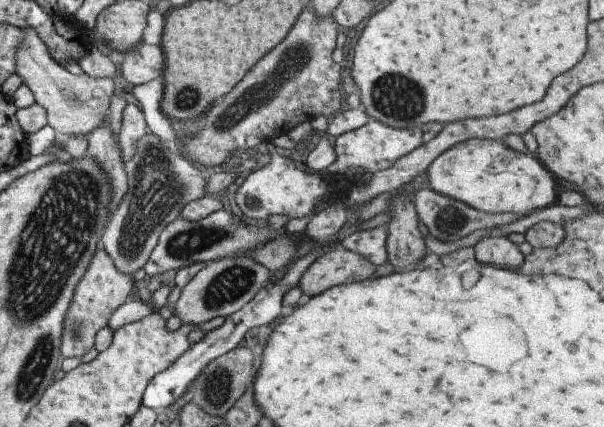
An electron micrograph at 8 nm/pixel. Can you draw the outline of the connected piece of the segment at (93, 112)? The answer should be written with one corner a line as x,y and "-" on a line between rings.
32,28
24,30
24,42
18,46
16,57
19,73
26,77
23,83
32,91
35,102
46,108
47,124
52,126
58,137
76,136
86,139
93,130
107,121
110,100
116,92
111,78
92,78
86,73
77,76
62,68
50,58
46,44
42,44

